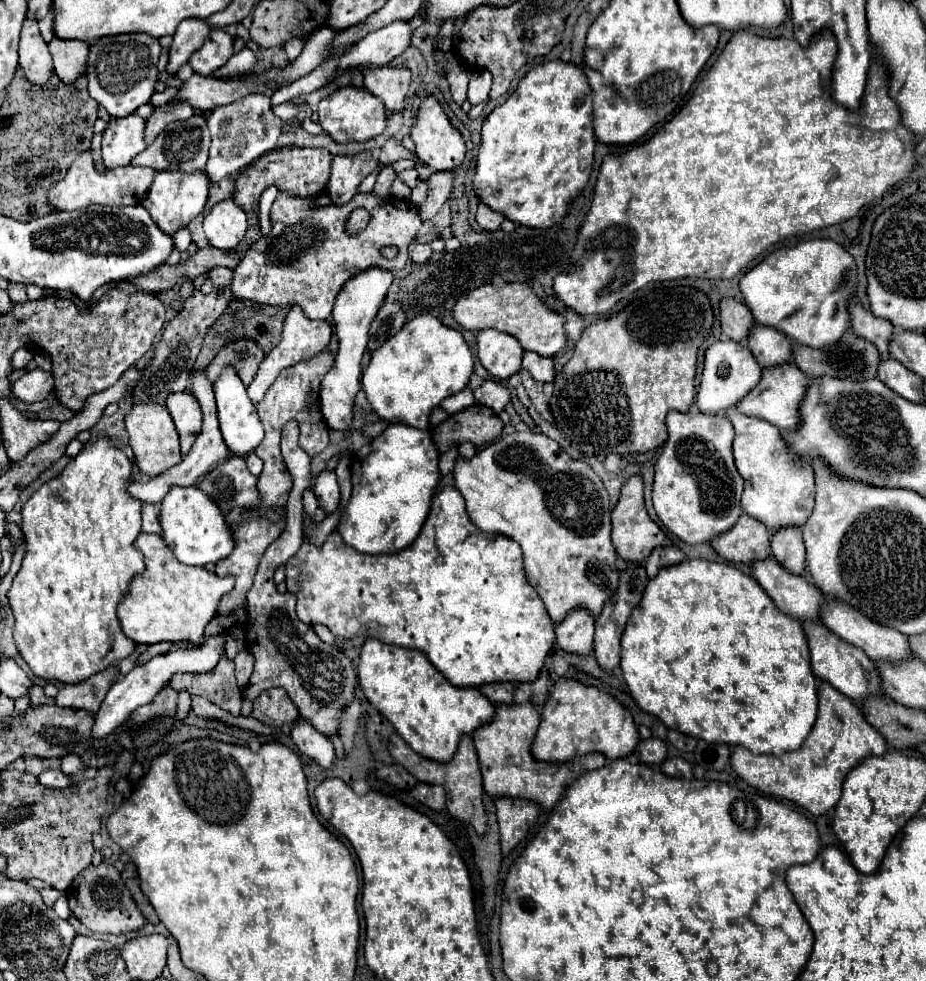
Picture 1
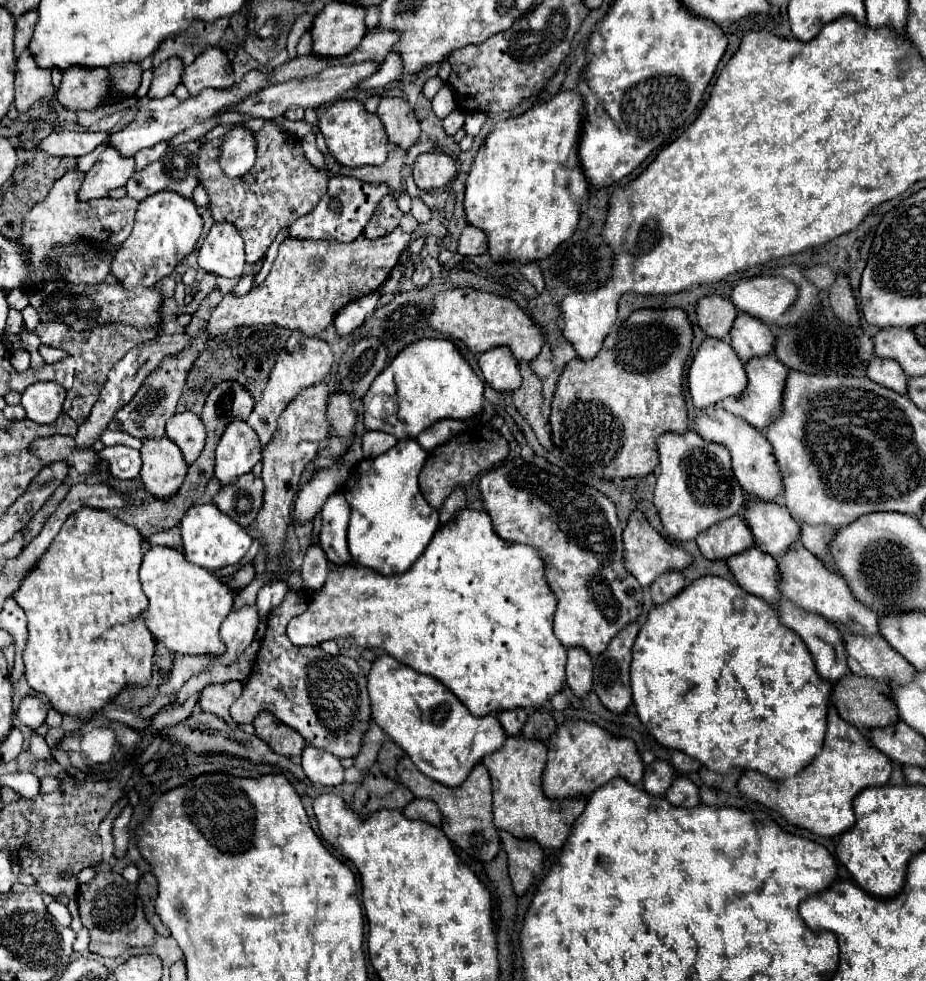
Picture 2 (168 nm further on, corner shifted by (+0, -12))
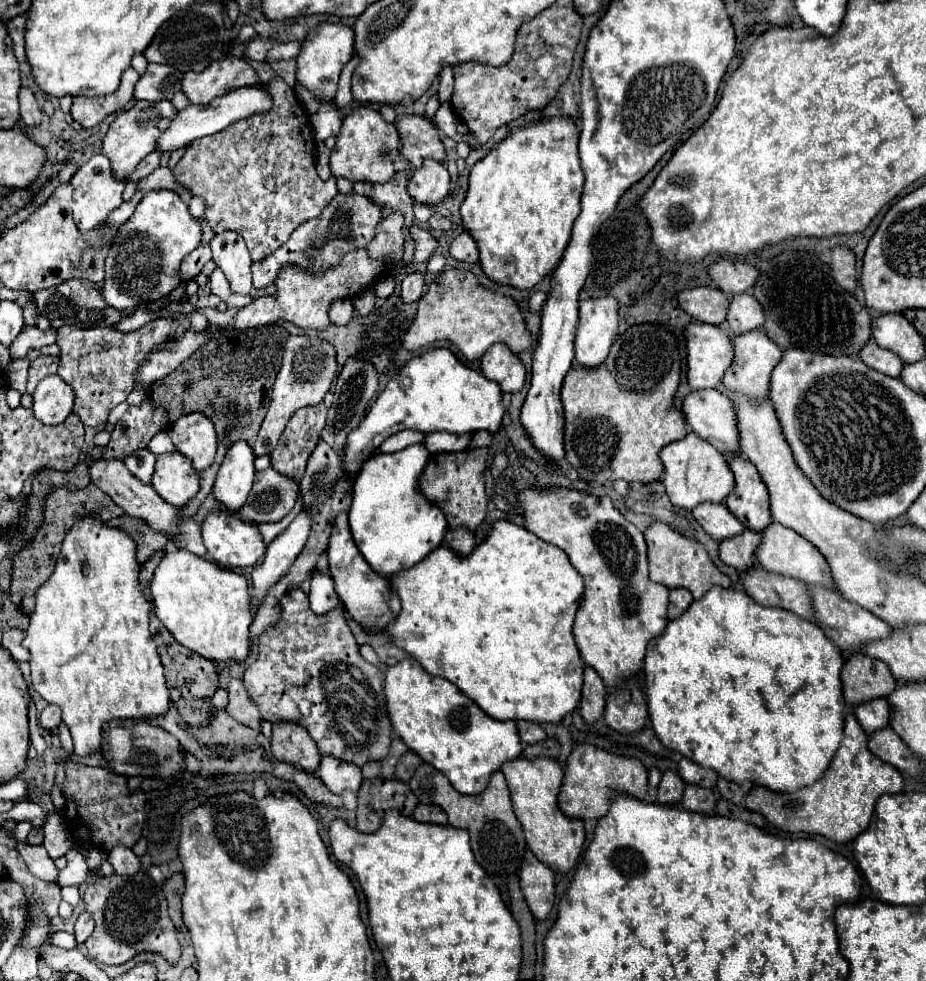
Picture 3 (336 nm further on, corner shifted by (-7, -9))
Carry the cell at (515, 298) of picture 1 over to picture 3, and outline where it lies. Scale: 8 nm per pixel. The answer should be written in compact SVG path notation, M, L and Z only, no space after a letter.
M464 268L444 270L434 282L428 284L428 290L418 300L416 318L402 338L402 346L406 350L418 350L436 340L452 342L466 360L482 358L484 352L496 342L506 344L514 354L524 352L532 344L516 302L508 296L482 288L476 276Z

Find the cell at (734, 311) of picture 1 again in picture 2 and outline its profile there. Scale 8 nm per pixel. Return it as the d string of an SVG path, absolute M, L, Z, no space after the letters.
M709 295L703 297L697 303L697 319L701 329L715 339L729 339L731 327L737 319L737 309L735 305L719 295Z

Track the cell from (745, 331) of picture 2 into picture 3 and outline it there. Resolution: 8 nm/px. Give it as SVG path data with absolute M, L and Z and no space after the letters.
M746 292L734 294L730 298L726 322L732 334L746 334L750 330L762 328L762 322L764 322L762 306L756 302L752 294L746 294Z

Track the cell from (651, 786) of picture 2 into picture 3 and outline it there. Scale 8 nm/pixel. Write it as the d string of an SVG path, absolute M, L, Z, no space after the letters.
M664 772L658 786L658 802L664 806L678 806L684 794L686 782L676 772Z

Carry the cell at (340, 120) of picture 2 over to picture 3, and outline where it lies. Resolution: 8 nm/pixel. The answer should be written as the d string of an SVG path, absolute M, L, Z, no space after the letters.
M360 106L352 110L342 122L342 130L336 136L336 146L330 156L330 170L334 178L346 178L350 182L388 182L394 170L394 158L400 148L400 136L394 124L384 122L378 110L372 106Z

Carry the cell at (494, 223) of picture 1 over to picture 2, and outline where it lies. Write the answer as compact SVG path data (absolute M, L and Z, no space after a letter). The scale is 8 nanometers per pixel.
M467 225L459 239L459 253L461 255L483 255L487 253L487 235L483 229Z

